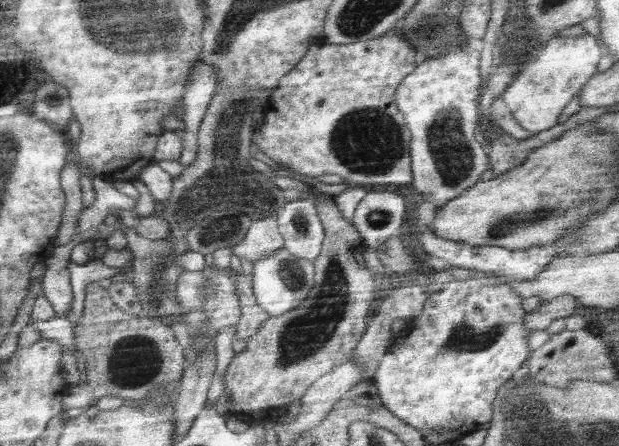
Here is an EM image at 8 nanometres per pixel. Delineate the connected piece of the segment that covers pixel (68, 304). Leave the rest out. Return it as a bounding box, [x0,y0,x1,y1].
[43,227,97,316]

